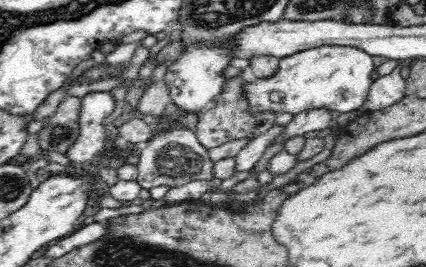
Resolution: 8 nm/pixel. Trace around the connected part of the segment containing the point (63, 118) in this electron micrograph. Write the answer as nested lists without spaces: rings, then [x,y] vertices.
[[[66,95],[55,114],[48,118],[47,125],[39,132],[38,143],[41,148],[66,155],[80,136],[80,112],[81,98]]]

